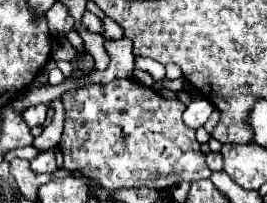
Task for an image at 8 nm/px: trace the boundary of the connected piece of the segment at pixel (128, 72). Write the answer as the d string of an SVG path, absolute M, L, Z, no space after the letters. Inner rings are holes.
M119 39L119 41L105 41L105 49L111 57L111 63L105 71L93 71L89 75L85 75L79 85L85 83L109 83L113 79L121 79L121 77L131 77L133 69L131 67L131 41L129 39Z

